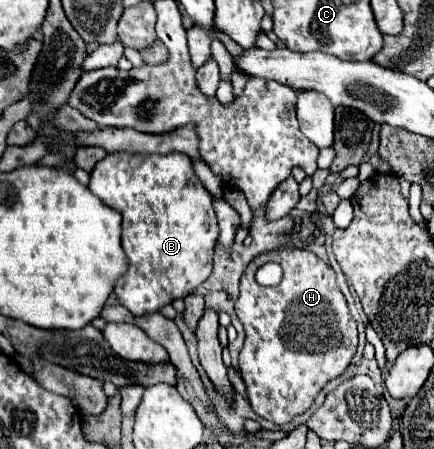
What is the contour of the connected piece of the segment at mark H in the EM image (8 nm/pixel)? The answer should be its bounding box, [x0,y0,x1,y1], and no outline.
[235,246,357,424]

